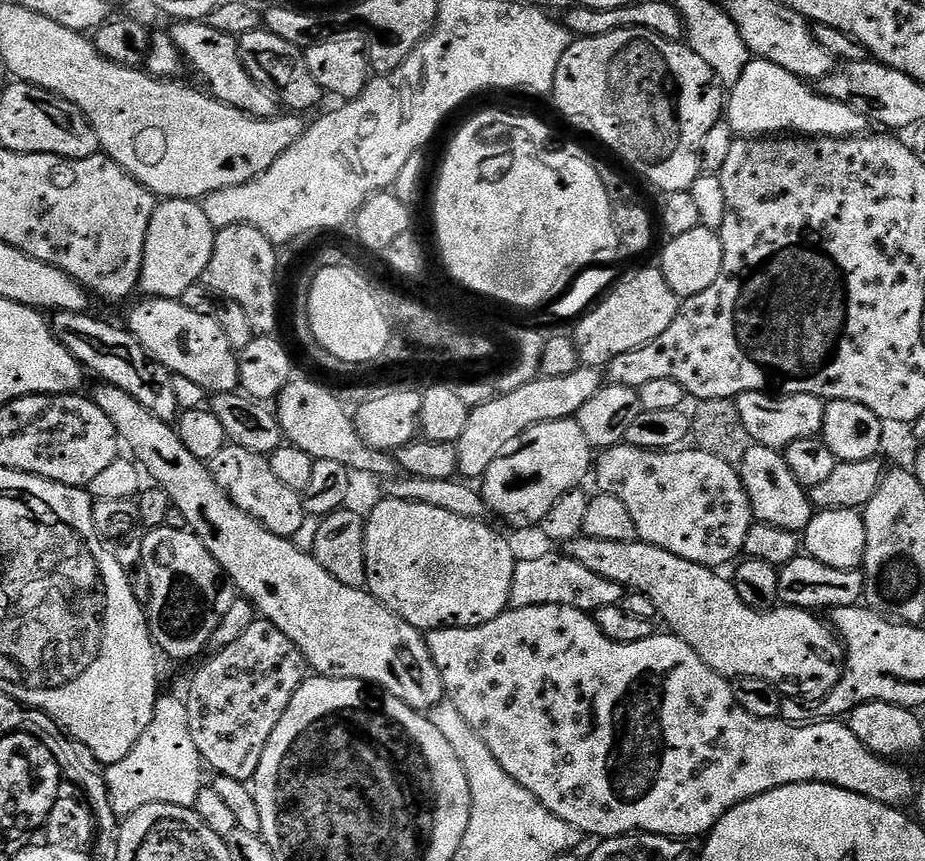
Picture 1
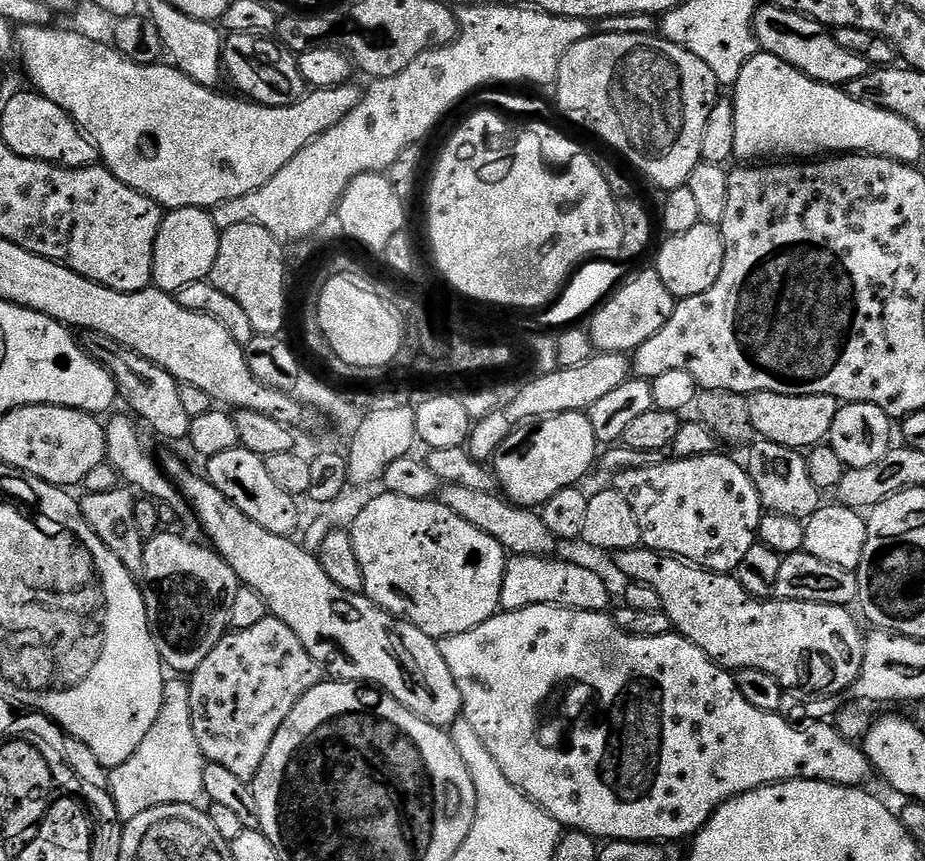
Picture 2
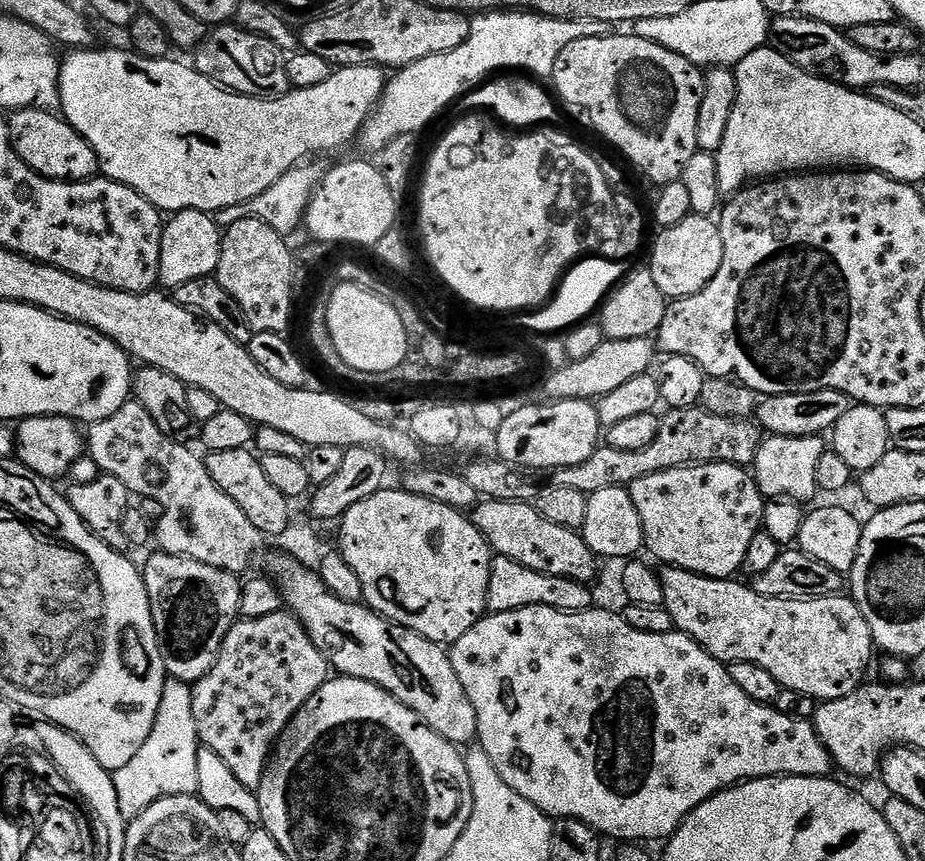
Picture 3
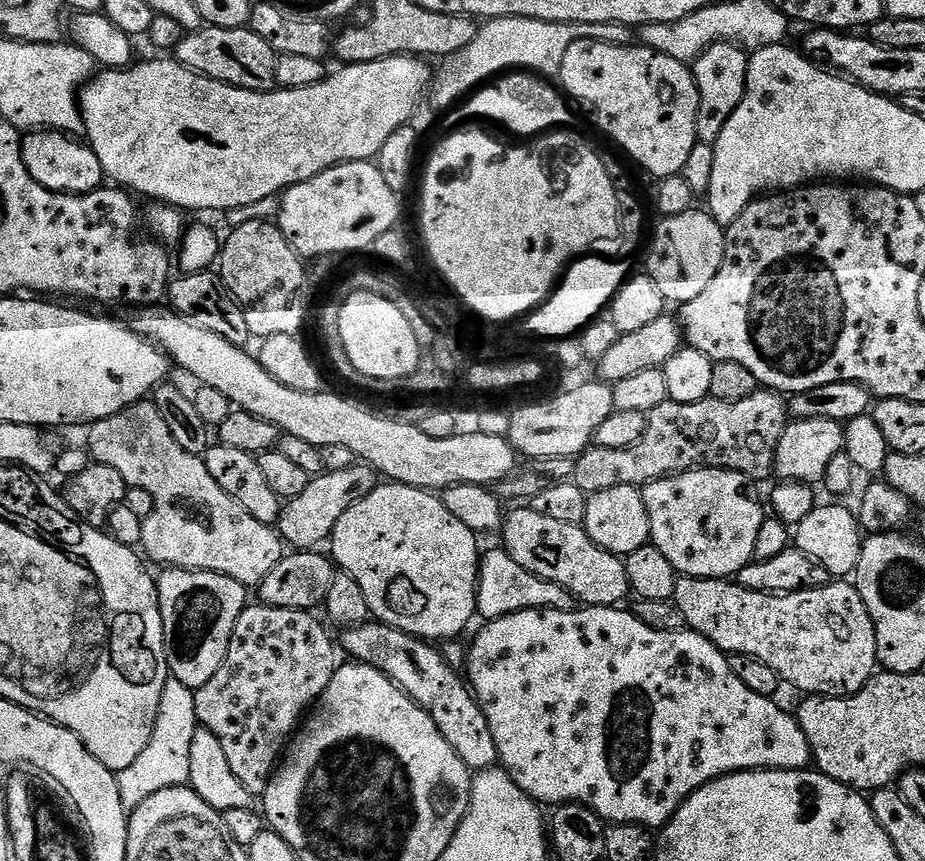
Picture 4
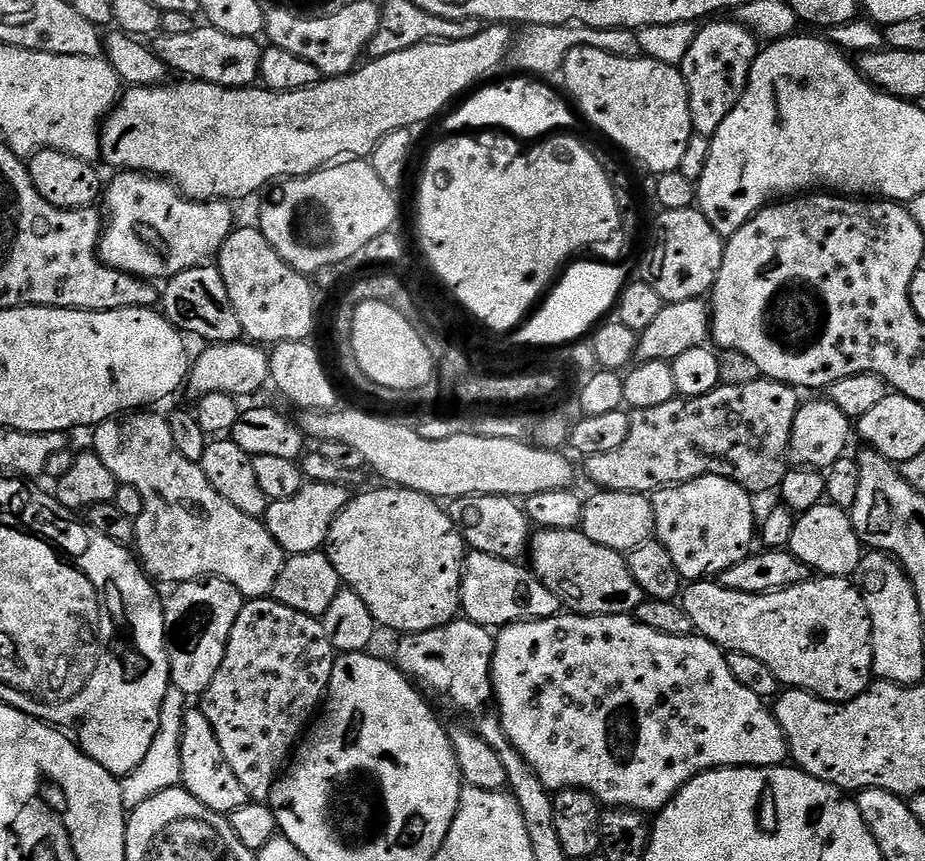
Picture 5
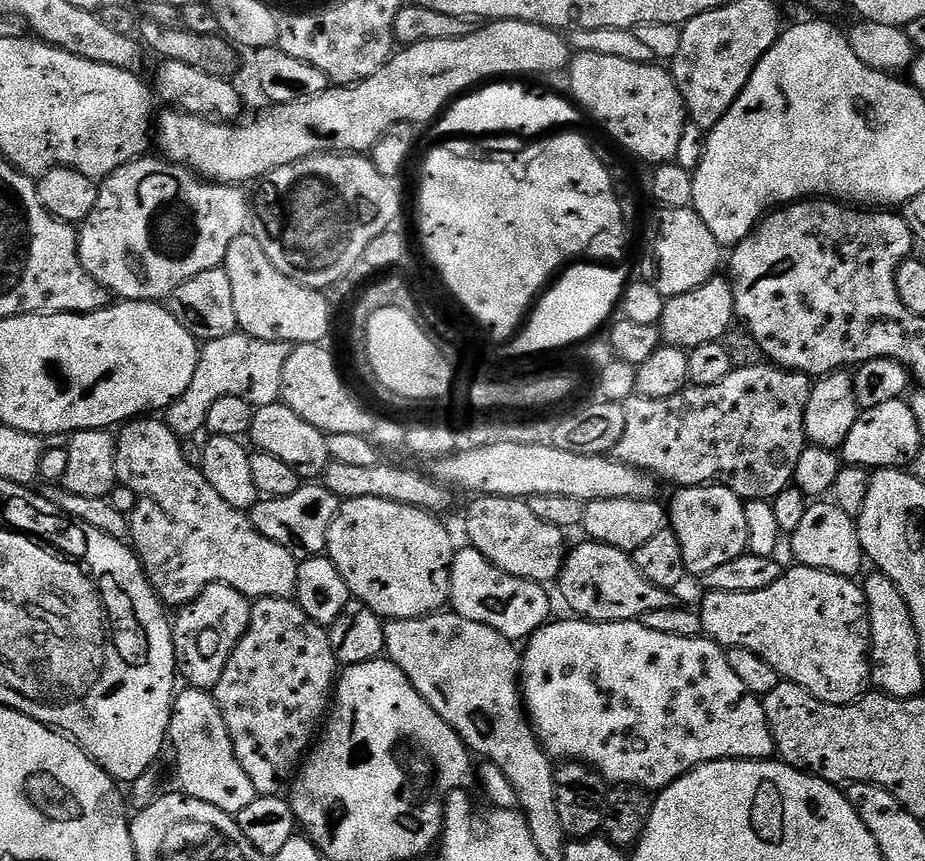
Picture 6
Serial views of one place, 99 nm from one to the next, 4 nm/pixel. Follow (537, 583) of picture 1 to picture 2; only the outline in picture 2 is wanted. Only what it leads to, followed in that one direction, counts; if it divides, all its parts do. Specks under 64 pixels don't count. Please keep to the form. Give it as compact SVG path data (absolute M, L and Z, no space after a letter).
M543 556L507 557L508 565L502 578L503 611L513 612L526 606L557 604L560 608L573 608L583 612L602 612L608 604L608 584L592 568L584 564L571 564L568 560L556 560Z

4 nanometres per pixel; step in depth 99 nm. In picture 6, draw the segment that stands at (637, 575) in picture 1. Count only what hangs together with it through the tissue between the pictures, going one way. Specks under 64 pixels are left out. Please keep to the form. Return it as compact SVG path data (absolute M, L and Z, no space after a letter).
M792 566L789 572L787 569L780 575L778 582L766 586L766 590L754 590L753 592L714 592L708 590L703 594L705 596L701 598L700 605L698 605L702 626L704 627L703 635L707 639L716 641L721 648L725 650L729 648L751 650L754 654L758 654L758 658L770 662L770 666L774 666L774 670L778 670L781 681L802 686L814 699L822 701L823 704L853 704L855 700L860 699L869 691L872 627L868 621L868 603L864 597L863 587L855 579L839 576L826 570L818 570L817 568Z

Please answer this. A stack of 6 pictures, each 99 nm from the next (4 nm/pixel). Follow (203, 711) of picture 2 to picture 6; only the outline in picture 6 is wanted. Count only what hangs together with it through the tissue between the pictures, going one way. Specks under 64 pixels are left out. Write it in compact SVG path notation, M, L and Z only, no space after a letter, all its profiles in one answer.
M269 594L259 597L252 604L246 634L230 654L222 670L222 678L218 678L216 683L214 695L216 705L222 710L222 718L226 718L226 726L234 742L234 754L242 770L246 770L246 778L254 782L254 790L259 795L274 796L285 791L298 765L313 747L314 737L329 711L337 679L336 655L325 625L310 619L306 610L302 610L292 598L280 600L275 594Z

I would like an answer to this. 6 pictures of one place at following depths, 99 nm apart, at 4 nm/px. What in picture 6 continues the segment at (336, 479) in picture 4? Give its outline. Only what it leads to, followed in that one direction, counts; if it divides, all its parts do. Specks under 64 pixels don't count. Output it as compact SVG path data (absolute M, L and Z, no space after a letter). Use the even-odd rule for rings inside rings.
M320 482L301 483L290 498L264 498L250 509L252 524L263 536L278 542L278 546L286 546L294 554L305 557L323 553L328 547L330 522L338 514L340 499ZM304 552L304 553L300 553Z

